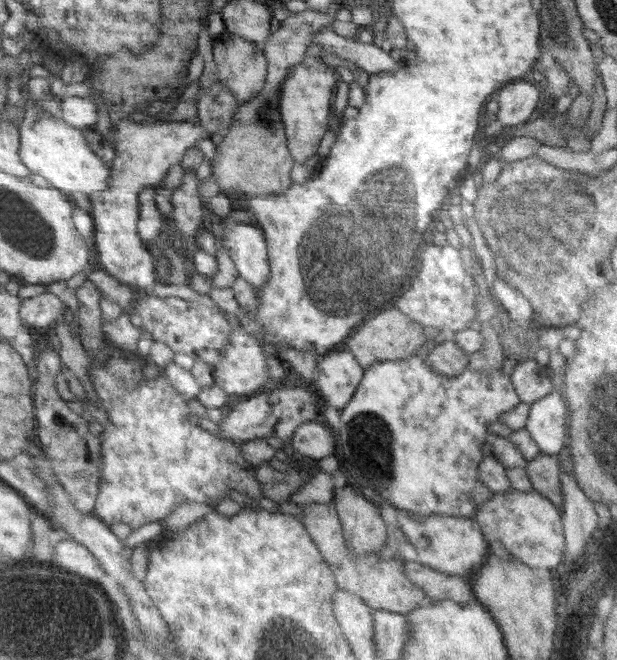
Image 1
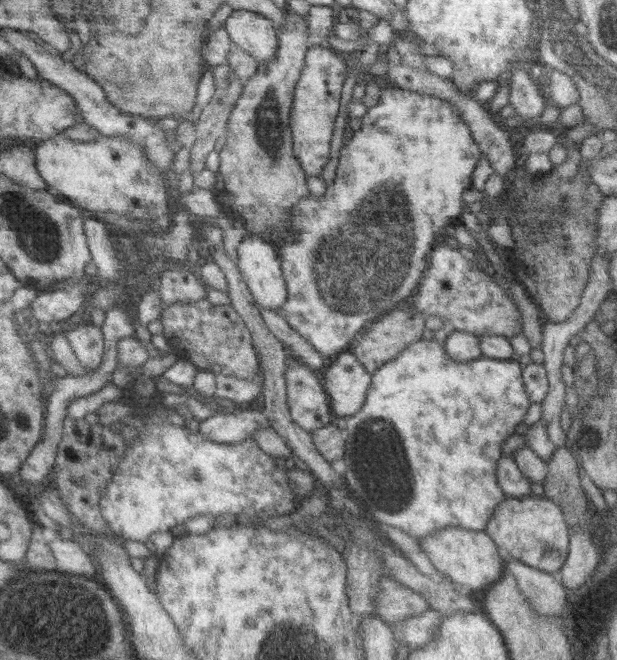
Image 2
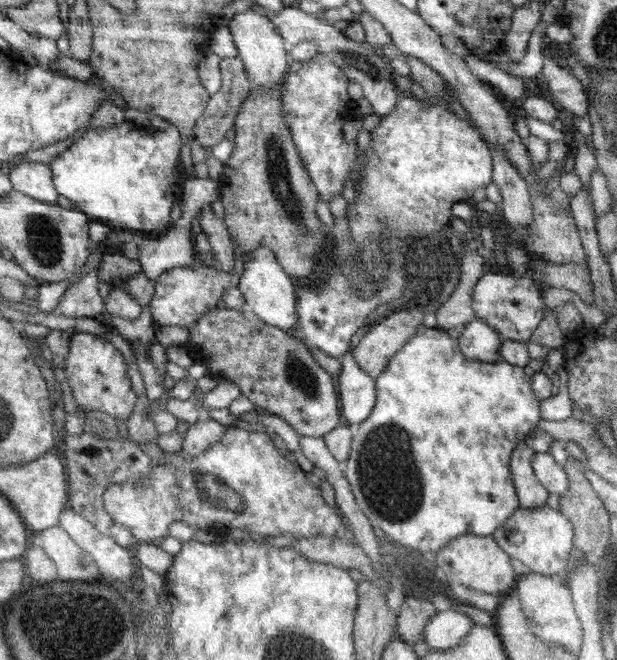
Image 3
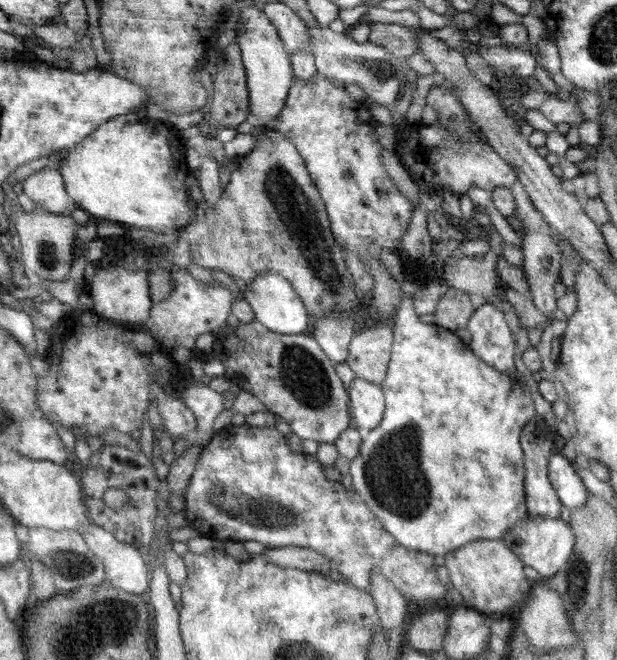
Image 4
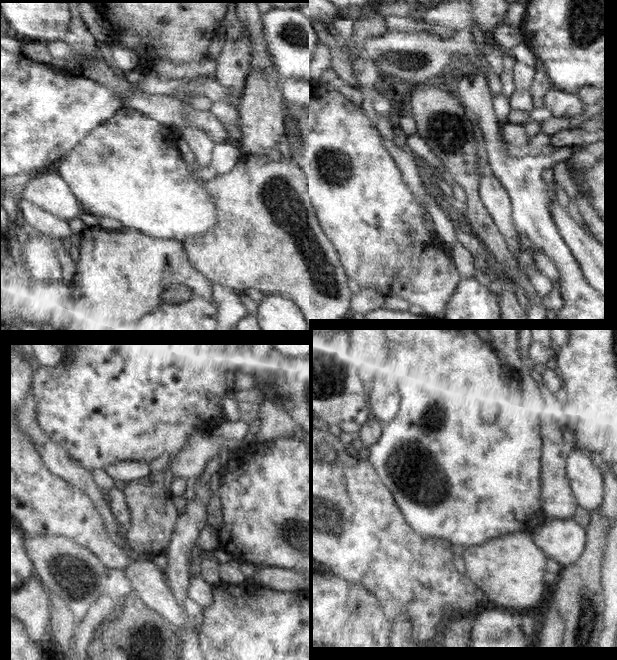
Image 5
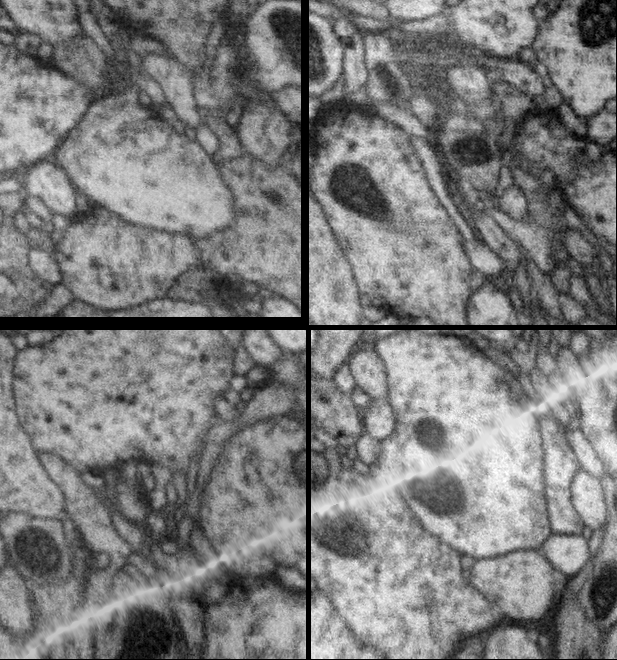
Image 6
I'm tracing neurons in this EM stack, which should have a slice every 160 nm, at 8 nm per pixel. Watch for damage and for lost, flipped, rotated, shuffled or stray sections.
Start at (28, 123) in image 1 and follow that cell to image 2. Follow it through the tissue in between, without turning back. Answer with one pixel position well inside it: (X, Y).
(115, 177)

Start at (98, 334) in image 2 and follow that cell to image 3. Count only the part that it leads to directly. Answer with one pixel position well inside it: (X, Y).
(97, 371)

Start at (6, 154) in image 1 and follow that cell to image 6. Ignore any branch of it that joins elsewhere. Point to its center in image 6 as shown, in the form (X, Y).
(49, 182)

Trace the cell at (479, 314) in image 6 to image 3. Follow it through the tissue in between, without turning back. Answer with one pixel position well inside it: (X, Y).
(480, 342)

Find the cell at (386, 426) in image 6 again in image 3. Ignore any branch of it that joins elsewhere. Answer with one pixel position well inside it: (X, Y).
(358, 390)

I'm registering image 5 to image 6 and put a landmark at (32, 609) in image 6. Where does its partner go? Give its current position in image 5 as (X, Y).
(56, 623)

